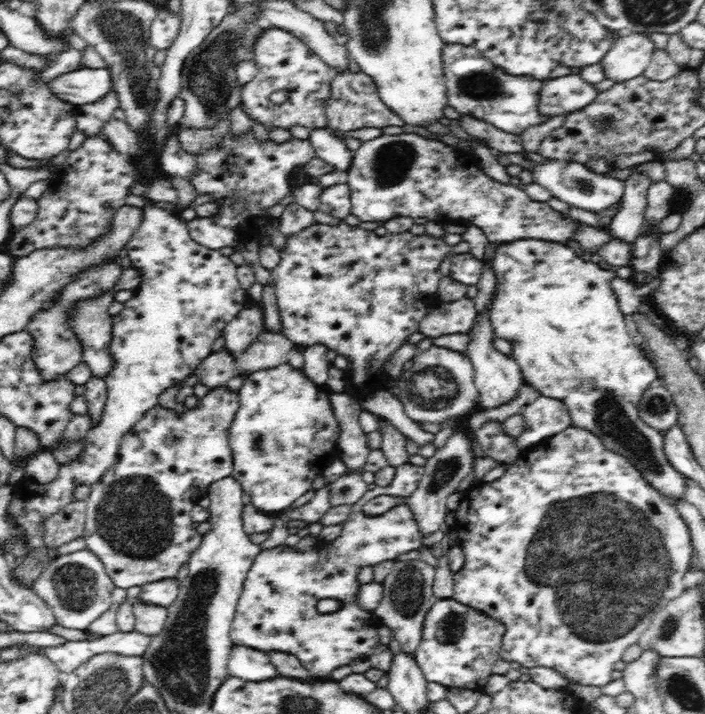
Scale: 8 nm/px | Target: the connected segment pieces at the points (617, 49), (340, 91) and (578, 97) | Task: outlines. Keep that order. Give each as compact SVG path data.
M621 33L600 62L605 78L620 83L642 76L655 50L648 34Z
M344 69L331 82L330 96L326 100L327 126L337 132L350 132L358 128L384 128L385 126L406 126L404 120L382 102L377 86L366 73Z
M569 74L543 82L539 92L539 114L552 118L558 114L579 111L588 106L600 92L579 74Z

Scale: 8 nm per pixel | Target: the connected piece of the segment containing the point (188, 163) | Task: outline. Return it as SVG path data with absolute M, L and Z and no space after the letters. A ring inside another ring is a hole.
M170 133L167 136L158 163L161 166L161 174L188 180L197 167L195 156L180 147L177 133Z

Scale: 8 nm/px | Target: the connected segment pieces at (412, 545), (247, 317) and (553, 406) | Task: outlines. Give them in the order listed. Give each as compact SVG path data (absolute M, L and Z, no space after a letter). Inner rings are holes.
M410 463L395 469L394 480L388 486L376 486L368 492L364 492L364 496L353 504L352 510L348 518L342 524L340 535L329 542L324 548L316 548L308 544L303 552L296 551L294 547L288 545L277 546L271 549L260 551L260 554L254 559L253 565L250 567L246 578L244 579L243 591L240 595L235 610L235 618L231 624L230 638L236 646L250 647L269 653L272 651L285 652L294 655L302 666L312 674L312 676L328 676L334 668L346 666L350 664L354 658L360 656L370 656L375 648L380 645L380 634L376 628L350 628L350 626L372 626L374 624L374 616L370 611L366 611L357 604L357 594L361 585L358 580L358 571L362 567L372 567L384 560L396 560L400 554L418 550L423 546L423 536L420 533L420 527L416 523L414 513L407 504L398 504L387 512L380 515L365 515L362 506L376 496L396 496L396 498L408 498L417 488L418 484L425 474L422 466L414 466ZM322 598L335 598L342 602L342 606L335 612L320 614L316 610L316 603ZM360 632L364 632L364 638L360 638L362 642L370 642L370 644L354 644L354 648L346 648L342 654L324 654L318 656L316 648L302 648L302 638L312 638L312 636L340 636L340 634L354 634L356 638L360 636Z
M248 302L225 327L225 349L235 357L265 331L262 305Z
M540 395L532 403L526 404L522 417L526 421L526 428L518 436L517 443L520 448L524 449L530 448L571 426L571 418L565 403L544 395Z

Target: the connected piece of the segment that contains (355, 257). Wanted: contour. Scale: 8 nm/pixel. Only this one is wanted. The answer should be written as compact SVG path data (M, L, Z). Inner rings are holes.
M343 220L337 226L328 226L315 222L313 226L301 231L301 234L286 238L285 248L281 253L281 262L274 271L270 271L274 281L273 289L276 293L283 335L296 345L324 344L329 350L336 350L338 355L346 357L348 359L348 369L345 371L346 381L352 394L359 399L370 398L376 391L389 387L388 382L392 377L384 371L384 363L400 346L408 343L410 336L414 332L418 332L420 322L424 320L424 316L440 302L437 294L437 288L442 276L439 270L440 263L448 254L452 253L453 248L444 242L444 238L432 238L426 234L413 236L410 232L401 234L388 233L385 236L377 236L373 231L362 230L360 226L350 227Z

